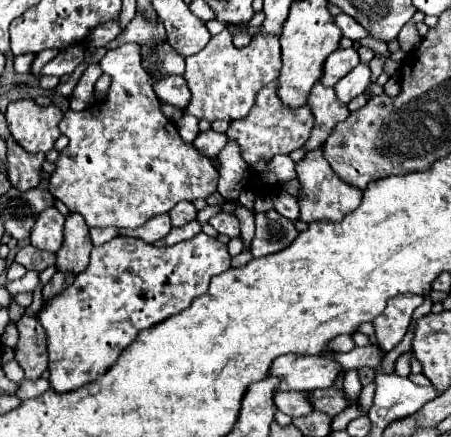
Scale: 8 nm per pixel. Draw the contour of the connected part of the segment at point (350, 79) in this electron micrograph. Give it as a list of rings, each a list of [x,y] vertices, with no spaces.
[[[358,64],[350,74],[346,74],[336,86],[336,96],[338,100],[346,106],[352,98],[356,98],[358,94],[364,92],[364,88],[370,82],[370,68],[366,64]]]

